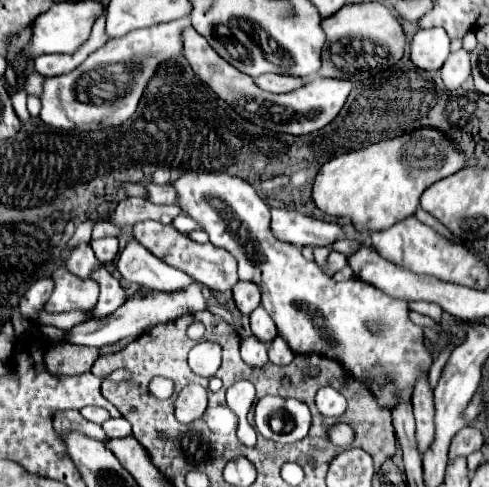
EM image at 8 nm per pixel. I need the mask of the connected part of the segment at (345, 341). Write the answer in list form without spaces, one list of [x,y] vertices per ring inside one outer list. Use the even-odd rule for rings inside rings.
[[[192,173],[180,177],[174,183],[174,189],[178,191],[178,207],[186,215],[190,215],[202,231],[210,235],[212,245],[222,247],[236,257],[240,279],[254,281],[260,287],[264,309],[274,319],[278,333],[286,339],[294,353],[316,351],[326,357],[338,359],[346,367],[346,371],[350,371],[350,375],[358,381],[366,383],[386,407],[392,407],[400,399],[412,397],[412,383],[416,383],[416,375],[420,375],[420,371],[426,371],[432,365],[432,355],[424,345],[422,329],[410,321],[408,303],[404,299],[396,299],[362,279],[338,283],[326,277],[326,273],[322,273],[322,269],[314,261],[306,261],[298,247],[280,243],[270,231],[268,205],[258,197],[254,187],[240,177],[226,173]],[[372,319],[384,323],[384,331],[380,335],[366,331],[366,323]]]

